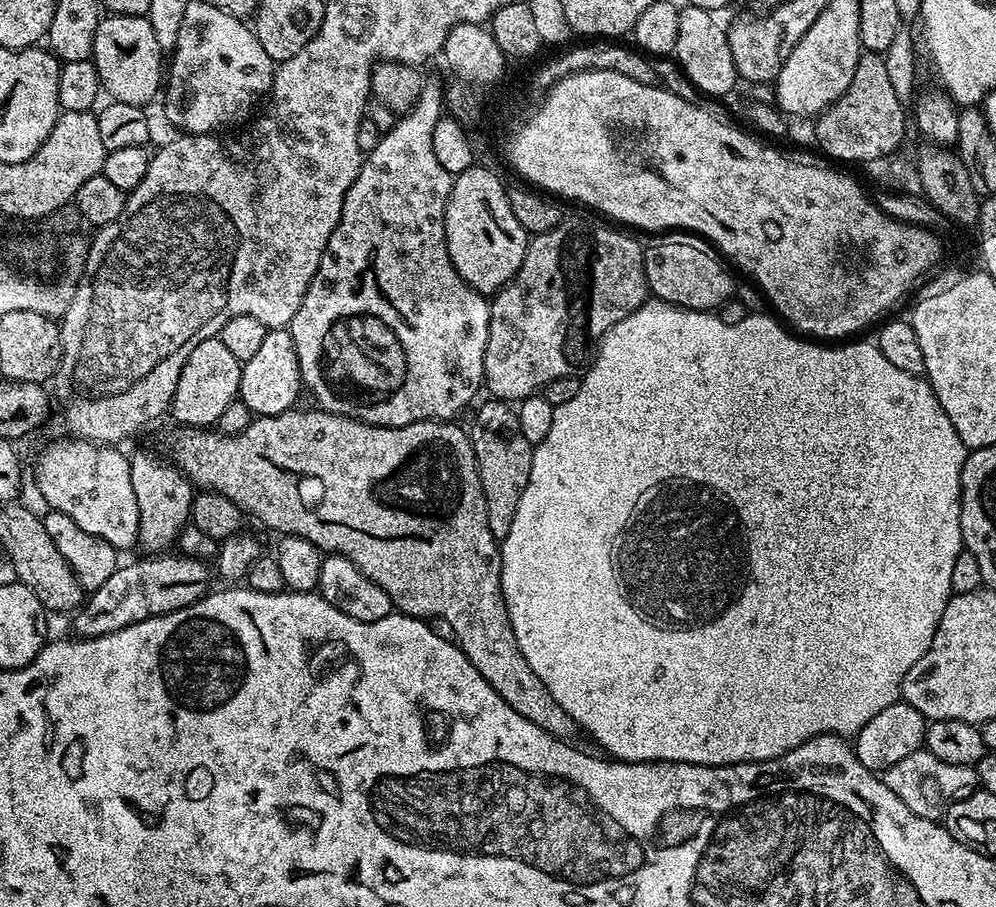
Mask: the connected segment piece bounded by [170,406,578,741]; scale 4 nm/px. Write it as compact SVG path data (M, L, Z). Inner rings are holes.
M296 406L282 414L257 416L250 422L250 426L246 426L246 430L242 430L242 434L234 434L233 436L208 428L177 427L175 429L177 432L172 436L171 463L175 464L183 472L184 477L197 489L205 492L217 492L222 498L230 498L230 502L234 502L234 506L238 506L241 512L247 514L251 519L253 516L258 523L273 528L276 534L306 538L306 542L319 548L321 553L344 556L350 562L354 562L354 566L358 566L358 570L362 570L362 574L366 574L366 578L370 578L370 582L374 582L378 586L382 586L382 590L386 590L386 594L392 599L392 607L395 611L402 612L406 616L446 618L446 622L450 622L452 627L455 643L464 651L466 658L470 658L470 662L476 667L478 674L482 674L482 678L486 678L486 682L490 682L492 689L511 708L518 710L518 714L522 714L522 718L534 722L534 726L546 730L546 734L555 736L557 740L571 741L572 735L578 732L578 725L574 722L574 718L570 718L570 714L566 714L566 710L562 710L562 706L558 706L558 702L554 702L554 698L550 694L550 690L546 690L542 678L538 678L538 674L534 674L534 670L530 670L530 662L526 662L526 658L522 658L522 654L518 650L518 642L514 638L514 630L510 626L510 618L500 585L500 544L494 538L494 534L490 530L490 522L486 518L486 494L482 490L482 482L472 449L471 435L465 429L463 432L456 422L447 420L410 422L410 426L374 426L349 416L339 416L323 410L315 411L303 412L300 406Z

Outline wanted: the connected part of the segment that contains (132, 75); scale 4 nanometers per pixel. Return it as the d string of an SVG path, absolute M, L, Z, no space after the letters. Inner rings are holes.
M105 15L94 34L90 59L98 70L101 89L107 95L109 92L112 95L109 97L115 103L148 106L155 96L157 99L162 88L162 68L160 72L162 53L147 15Z

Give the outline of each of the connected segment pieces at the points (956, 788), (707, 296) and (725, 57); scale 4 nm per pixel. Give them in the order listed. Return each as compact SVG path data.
M926 750L907 754L906 758L884 770L882 779L886 787L894 790L894 794L914 810L914 814L935 821L943 817L951 804L970 798L970 794L980 788L980 779L973 765L954 766L950 762L942 762L942 758L934 758L934 754Z
M668 230L644 248L644 273L649 293L657 300L699 312L711 312L733 299L732 276L721 253L702 236Z
M680 8L678 18L678 42L674 59L680 63L684 76L700 92L708 96L724 96L738 84L734 54L730 54L730 42L725 25L716 21L713 13L701 8Z

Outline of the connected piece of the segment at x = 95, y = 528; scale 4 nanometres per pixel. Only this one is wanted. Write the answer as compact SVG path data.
M63 438L57 444L44 448L36 460L36 488L47 507L54 512L70 514L77 526L82 526L86 534L94 534L118 550L136 548L140 539L140 515L138 501L134 499L134 486L130 482L129 457L120 453L116 446L94 444L90 440Z

